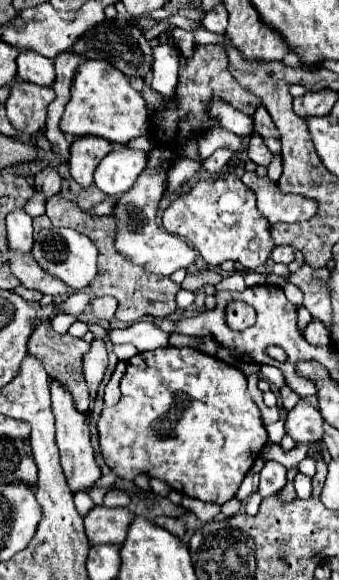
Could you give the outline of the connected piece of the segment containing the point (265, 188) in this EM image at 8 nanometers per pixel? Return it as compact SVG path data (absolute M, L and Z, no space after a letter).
M246 172L241 180L256 192L258 210L266 216L270 224L278 224L278 222L292 224L292 222L310 220L318 210L318 206L310 198L298 194L286 194L278 190L278 184L268 176L258 178L255 172Z

